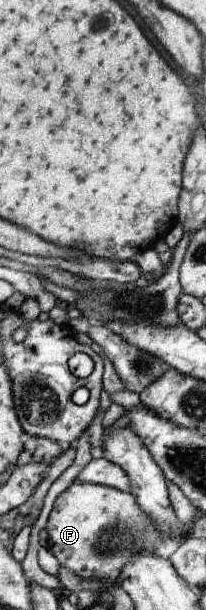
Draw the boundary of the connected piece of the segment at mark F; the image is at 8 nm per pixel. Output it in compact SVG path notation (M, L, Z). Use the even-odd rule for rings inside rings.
M90 482L73 483L57 495L47 521L47 532L47 548L55 555L60 565L72 569L72 576L98 581L116 579L127 563L140 559L142 553L144 556L157 553L156 543L166 541L156 522L138 505L130 492Z

